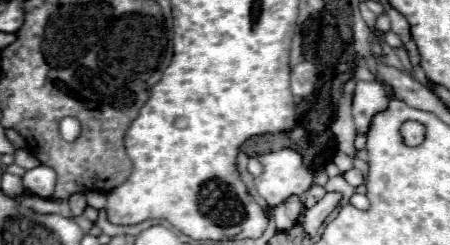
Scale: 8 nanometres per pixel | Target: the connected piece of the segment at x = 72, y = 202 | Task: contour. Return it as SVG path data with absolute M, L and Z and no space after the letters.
M76 193L74 197L68 199L68 205L70 205L70 211L72 211L74 217L76 217L76 215L82 215L84 209L86 209L86 197L84 197L82 193Z

